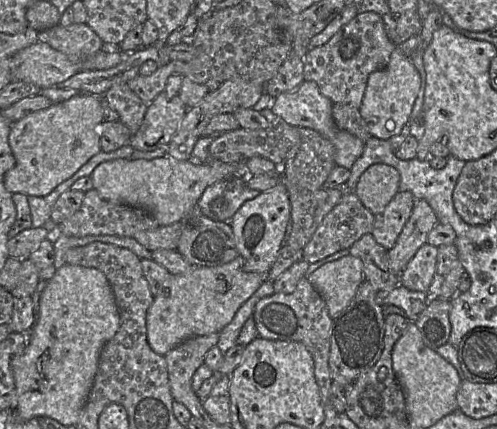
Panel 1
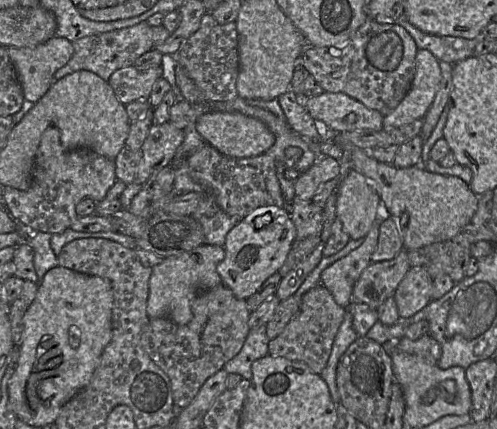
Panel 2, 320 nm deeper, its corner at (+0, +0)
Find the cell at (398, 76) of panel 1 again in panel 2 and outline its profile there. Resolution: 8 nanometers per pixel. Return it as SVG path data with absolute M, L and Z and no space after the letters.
M418 49L412 86L399 105L383 118L383 129L394 129L423 119L441 82L439 60L426 49Z

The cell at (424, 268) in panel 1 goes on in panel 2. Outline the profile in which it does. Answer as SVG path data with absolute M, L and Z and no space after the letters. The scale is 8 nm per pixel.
M423 268L408 270L394 294L400 319L410 319L431 302L432 283L433 279Z

